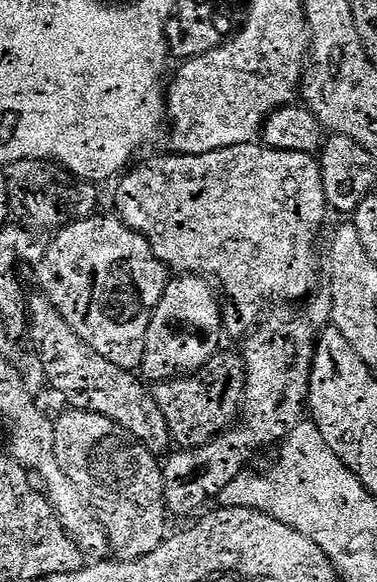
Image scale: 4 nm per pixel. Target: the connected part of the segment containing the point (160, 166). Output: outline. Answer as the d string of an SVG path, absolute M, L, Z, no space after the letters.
M263 143L251 145L235 145L218 151L210 151L206 155L167 155L168 157L152 157L149 161L133 164L119 178L120 186L116 189L116 209L120 220L125 221L135 233L141 233L150 243L156 258L167 265L173 274L199 274L211 279L228 296L236 317L242 324L252 327L265 316L264 308L271 301L280 301L285 297L288 301L307 298L317 288L316 282L316 244L320 241L320 232L324 229L324 216L330 213L326 192L323 191L323 177L320 174L320 162L311 153L295 153L294 151L278 151L269 149Z

